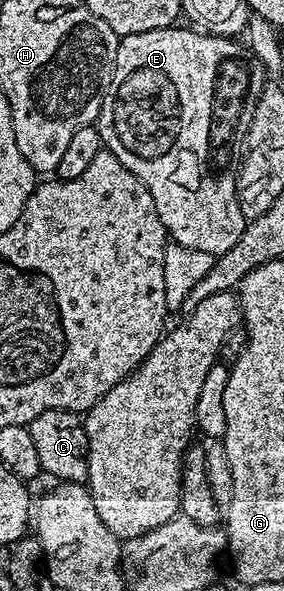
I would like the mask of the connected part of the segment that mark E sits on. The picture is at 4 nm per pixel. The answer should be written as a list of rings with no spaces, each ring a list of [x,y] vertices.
[[[177,24],[167,26],[154,32],[138,32],[137,34],[125,34],[117,41],[116,59],[112,65],[112,78],[108,82],[108,89],[104,92],[102,108],[95,120],[95,127],[100,132],[101,143],[154,196],[154,208],[158,208],[158,216],[162,220],[165,230],[168,232],[169,239],[180,246],[194,248],[198,252],[210,252],[217,256],[230,252],[234,244],[238,244],[238,236],[242,236],[246,219],[242,216],[242,208],[238,204],[236,195],[236,175],[234,173],[234,158],[232,162],[232,149],[237,149],[238,136],[242,136],[248,130],[248,125],[252,122],[252,112],[256,108],[256,97],[264,90],[266,81],[266,71],[262,63],[252,54],[248,46],[243,41],[230,38],[220,38],[216,34],[206,34],[195,28],[183,30],[183,25]]]

